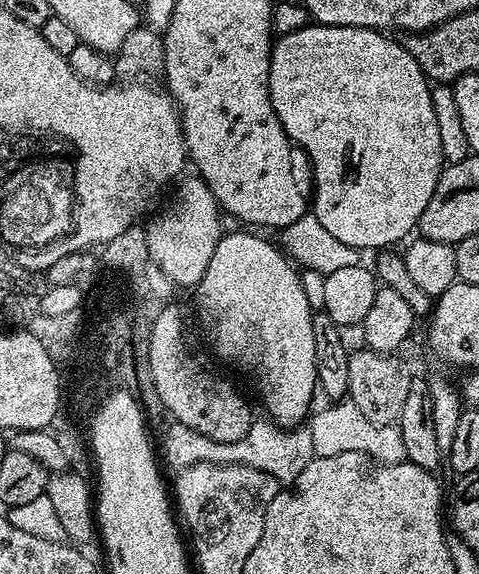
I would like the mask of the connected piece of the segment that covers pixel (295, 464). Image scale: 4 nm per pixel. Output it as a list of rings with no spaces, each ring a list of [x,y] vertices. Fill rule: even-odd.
[[[268,418],[255,419],[251,424],[250,432],[246,436],[242,436],[242,439],[232,442],[211,440],[210,437],[195,431],[194,428],[189,428],[186,424],[175,420],[170,424],[164,434],[162,444],[167,462],[176,470],[198,462],[242,464],[262,470],[274,476],[282,484],[290,484],[297,478],[298,472],[306,468],[306,464],[315,457],[312,433],[309,429],[302,426],[280,427]]]

